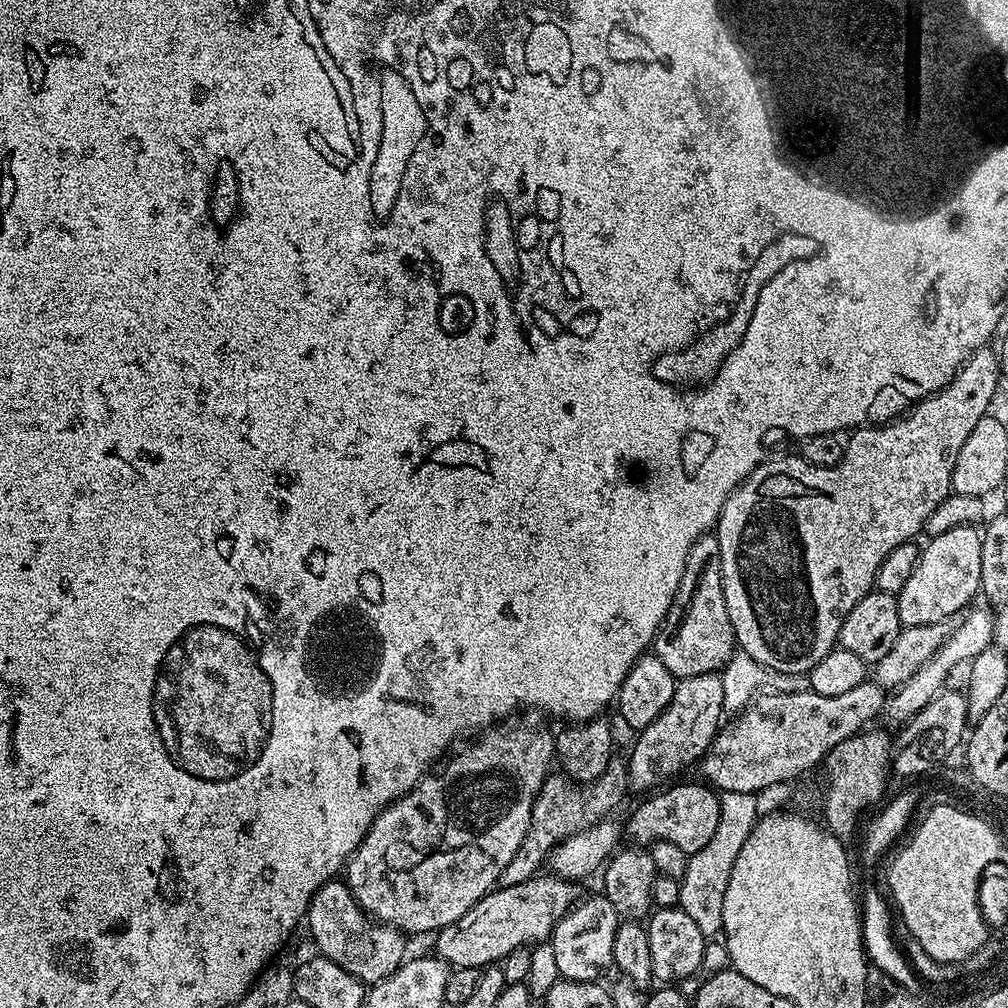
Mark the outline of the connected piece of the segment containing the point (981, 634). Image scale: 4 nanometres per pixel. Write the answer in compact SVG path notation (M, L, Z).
M973 607L971 611L963 617L963 619L965 618L964 621L961 619L959 623L957 623L955 630L950 634L950 638L946 638L946 642L942 642L938 654L934 654L934 658L930 658L930 662L926 662L926 666L919 668L910 679L900 685L899 688L895 689L895 691L887 697L886 716L889 716L892 720L900 720L899 722L911 720L912 717L918 715L935 696L940 695L942 689L947 685L944 683L947 682L948 675L950 675L959 664L967 665L975 656L982 654L982 650L993 647L993 615L987 607L975 608L976 607Z

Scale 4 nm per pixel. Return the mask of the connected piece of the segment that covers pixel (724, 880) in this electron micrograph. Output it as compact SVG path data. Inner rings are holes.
M720 792L720 817L718 830L714 830L714 838L702 846L702 850L691 853L684 876L680 881L680 907L690 914L691 920L698 925L698 930L706 938L716 938L721 935L722 901L726 898L726 886L730 886L730 870L734 870L734 862L738 862L738 850L746 846L746 838L754 830L758 819L756 812L757 797L751 792Z

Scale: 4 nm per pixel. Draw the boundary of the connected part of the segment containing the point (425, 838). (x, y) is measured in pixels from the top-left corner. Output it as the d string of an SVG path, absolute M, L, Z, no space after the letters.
M524 714L483 729L478 738L464 742L469 744L461 743L405 796L399 796L377 814L346 865L348 889L362 911L405 934L435 934L458 922L470 906L497 887L502 870L518 854L518 846L526 838L534 802L542 790L542 782L550 775L548 767L554 764L554 732L540 724L539 719L539 715Z

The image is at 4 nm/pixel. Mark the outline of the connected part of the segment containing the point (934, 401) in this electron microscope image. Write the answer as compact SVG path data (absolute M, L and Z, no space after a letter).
M991 347L977 348L969 356L968 361L962 365L952 381L942 390L938 390L933 396L927 396L924 400L917 400L912 408L887 421L883 426L861 426L847 437L844 453L837 464L830 467L818 466L808 460L803 460L798 454L792 456L780 456L777 460L765 459L759 468L743 480L741 484L726 498L726 502L720 511L720 519L716 521L714 535L720 551L720 577L726 594L726 614L730 614L730 622L734 626L736 643L739 651L744 652L754 662L762 662L773 674L807 674L811 668L818 666L826 654L830 654L832 648L837 647L840 638L840 627L844 616L858 606L858 602L867 592L873 591L878 566L886 562L886 554L894 550L894 546L902 546L917 539L916 535L924 532L924 523L934 514L938 502L942 502L947 496L952 495L952 479L954 478L954 462L958 462L958 450L966 443L966 438L982 422L984 416L989 415L992 399L996 396L996 387L1000 384L1002 373L1000 371L1000 358Z

